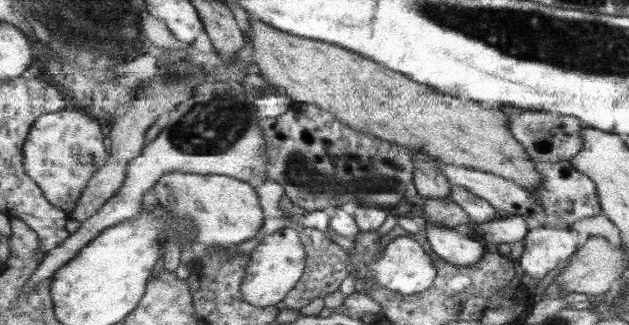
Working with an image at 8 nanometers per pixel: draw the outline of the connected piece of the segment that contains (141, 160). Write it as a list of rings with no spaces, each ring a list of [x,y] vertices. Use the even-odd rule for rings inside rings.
[[[204,82],[193,89],[193,95],[180,103],[170,112],[170,120],[162,128],[158,136],[149,144],[146,144],[141,155],[131,159],[127,163],[127,182],[119,191],[119,194],[107,203],[105,207],[92,219],[77,230],[67,242],[58,249],[46,255],[46,259],[39,265],[39,269],[31,275],[29,283],[25,285],[25,293],[33,292],[37,286],[47,279],[57,275],[57,272],[69,262],[76,259],[83,249],[86,249],[94,239],[97,239],[110,227],[122,225],[123,223],[135,220],[141,213],[142,196],[149,190],[152,191],[159,179],[167,173],[183,171],[195,175],[226,175],[232,179],[242,180],[244,183],[252,184],[254,187],[265,184],[268,181],[267,175],[267,145],[263,139],[263,131],[259,127],[259,115],[255,105],[248,103],[237,90],[233,89],[228,82]]]

